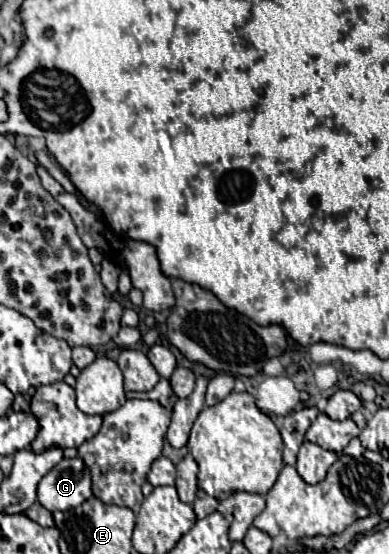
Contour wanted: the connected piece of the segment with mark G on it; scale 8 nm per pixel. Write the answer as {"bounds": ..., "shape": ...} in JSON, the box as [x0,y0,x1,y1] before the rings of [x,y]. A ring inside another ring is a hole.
{"bounds":[37,458,91,510],"shape":[[[63,458],[37,488],[37,500],[49,510],[69,510],[91,498],[91,476],[81,458]]]}

